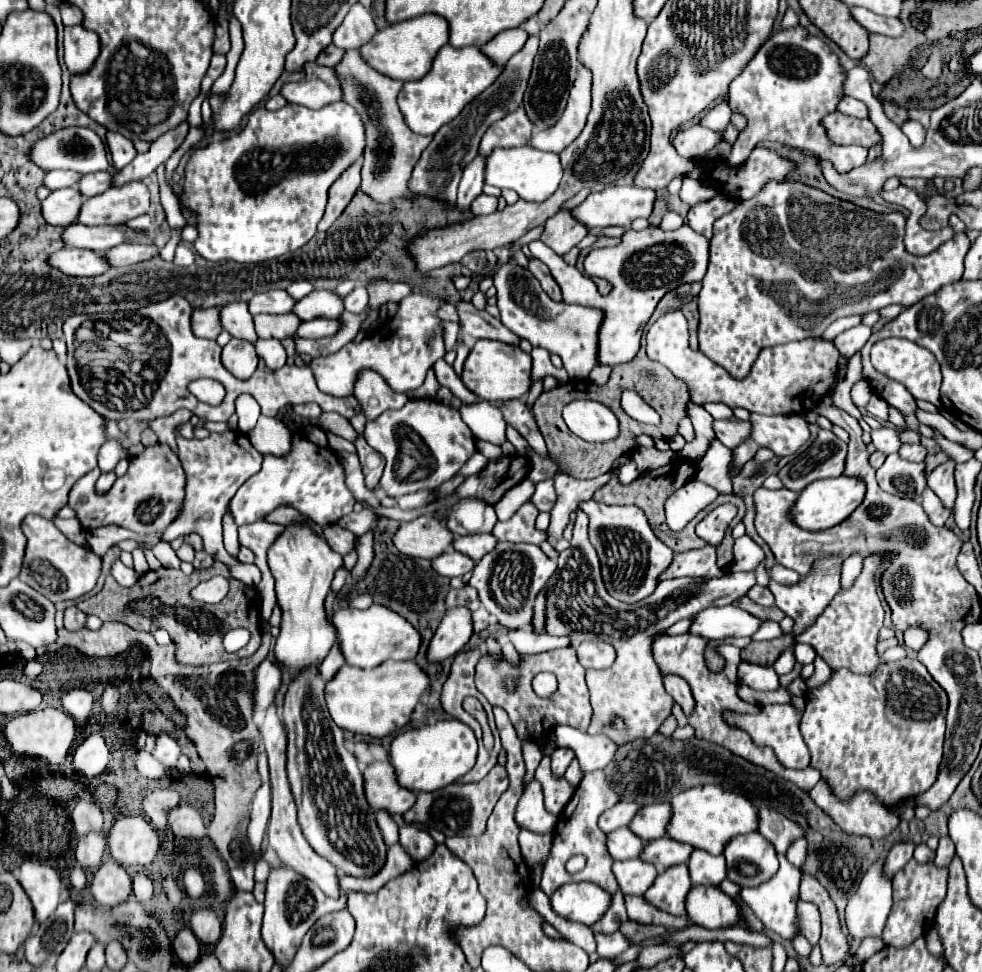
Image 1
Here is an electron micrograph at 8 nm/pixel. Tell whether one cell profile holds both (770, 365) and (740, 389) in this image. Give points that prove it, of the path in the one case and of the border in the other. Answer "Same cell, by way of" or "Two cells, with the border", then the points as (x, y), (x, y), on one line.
Same cell, by way of (753, 389)

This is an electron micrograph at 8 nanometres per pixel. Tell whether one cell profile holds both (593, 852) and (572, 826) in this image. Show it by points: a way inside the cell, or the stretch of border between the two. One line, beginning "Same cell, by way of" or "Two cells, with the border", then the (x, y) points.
Same cell, by way of (580, 840)

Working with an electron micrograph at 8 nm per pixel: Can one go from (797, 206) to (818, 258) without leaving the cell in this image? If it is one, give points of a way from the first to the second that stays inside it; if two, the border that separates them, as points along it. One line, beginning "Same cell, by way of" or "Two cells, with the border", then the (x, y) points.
Same cell, by way of (800, 232)

